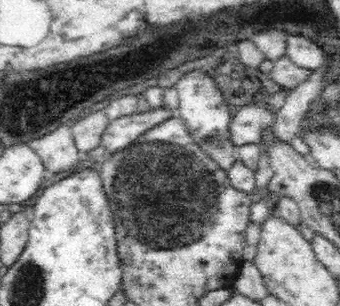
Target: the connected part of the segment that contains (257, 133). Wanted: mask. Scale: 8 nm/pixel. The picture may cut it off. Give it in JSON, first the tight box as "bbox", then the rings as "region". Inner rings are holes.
{"bbox":[228,101,275,148],"region":[[[264,101],[240,107],[228,126],[230,143],[236,148],[253,143],[260,144],[261,130],[274,124],[275,114],[268,110]]]}

